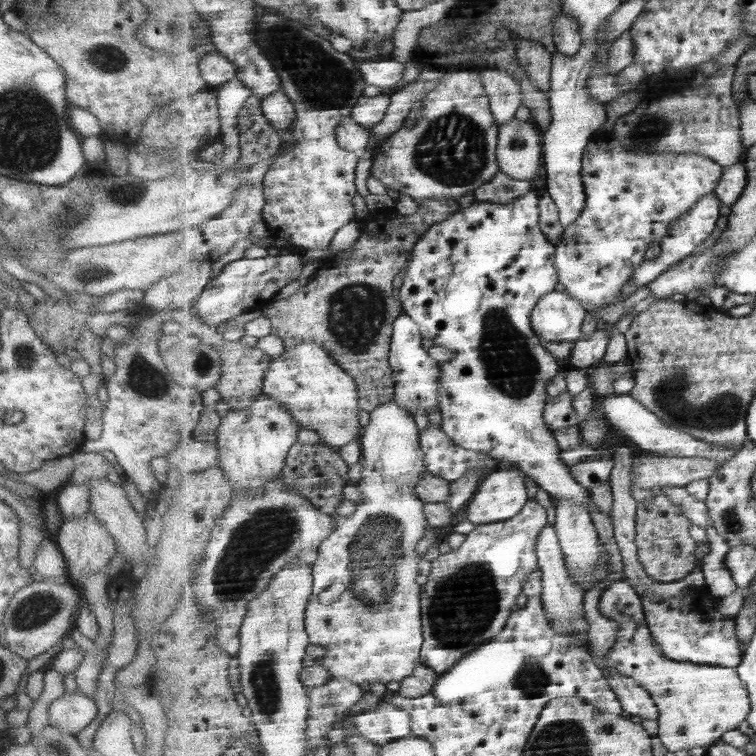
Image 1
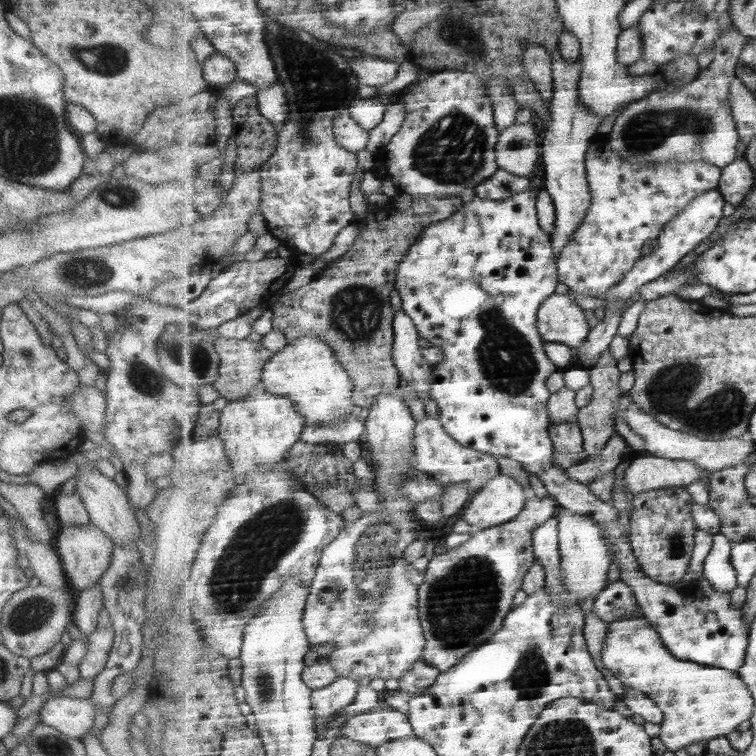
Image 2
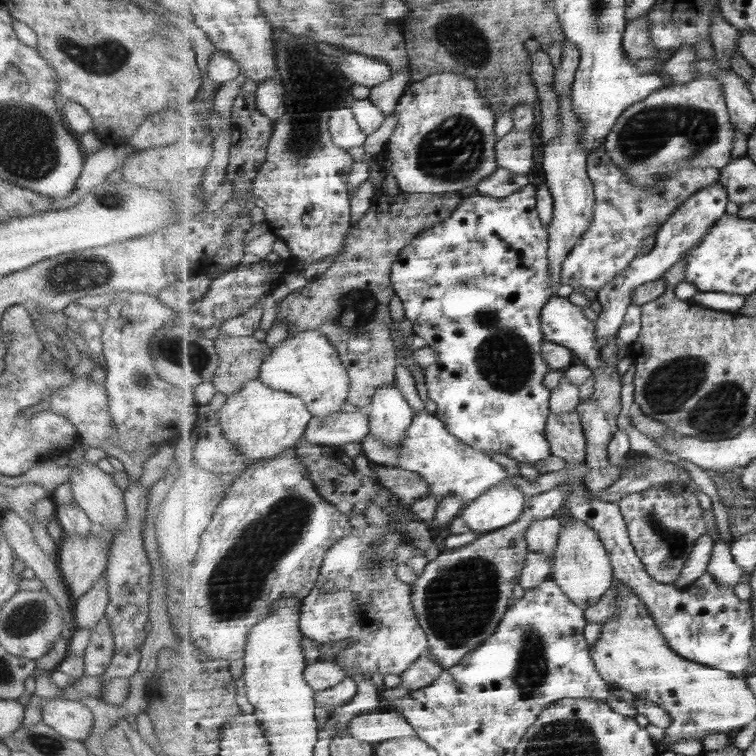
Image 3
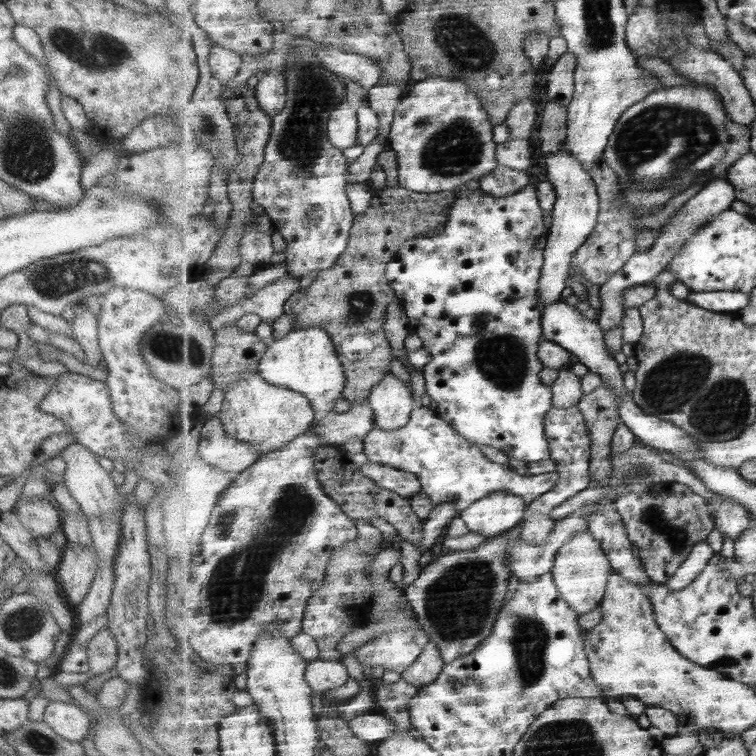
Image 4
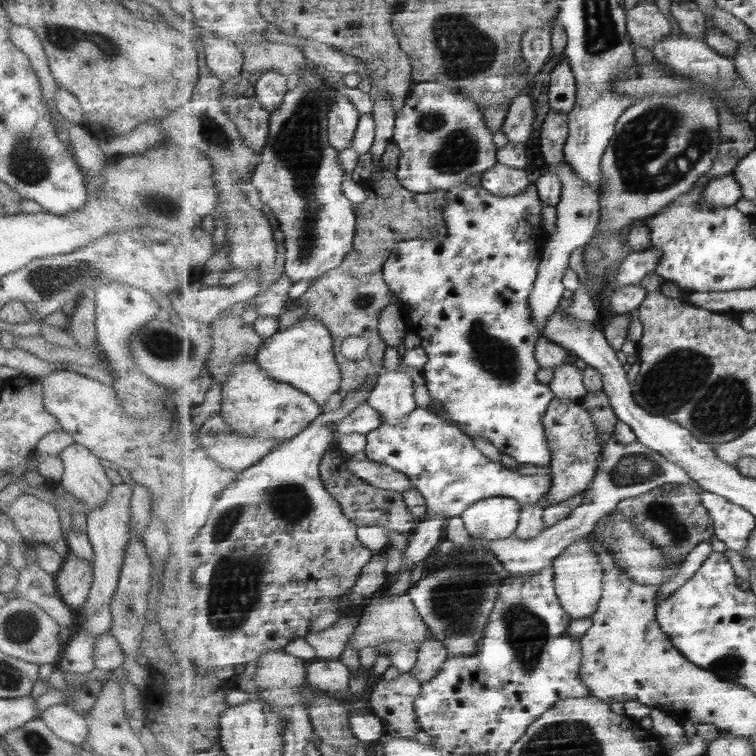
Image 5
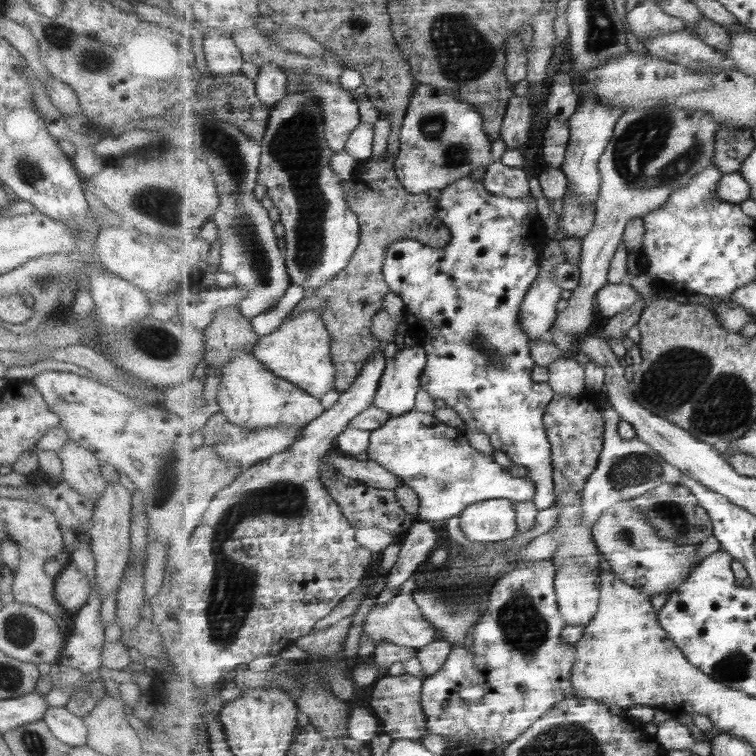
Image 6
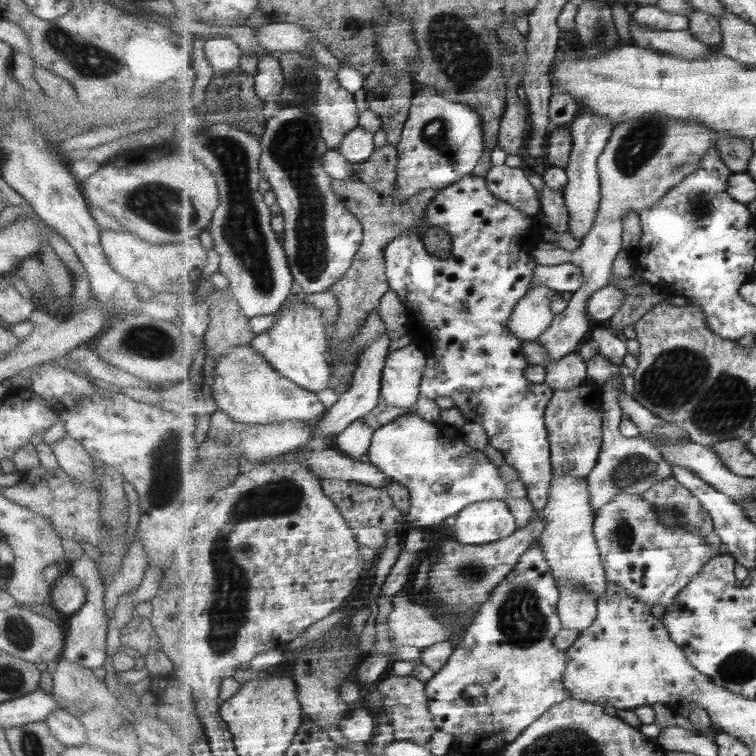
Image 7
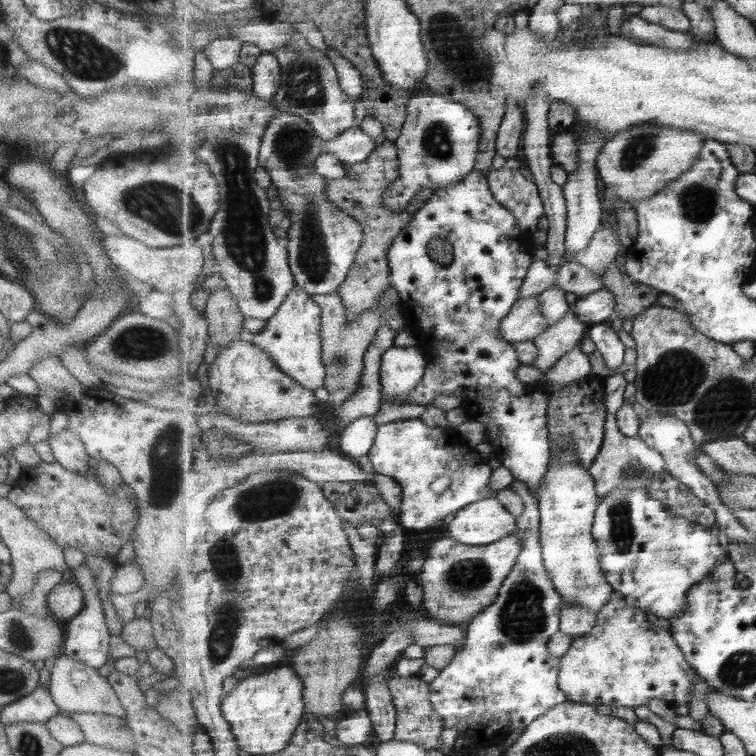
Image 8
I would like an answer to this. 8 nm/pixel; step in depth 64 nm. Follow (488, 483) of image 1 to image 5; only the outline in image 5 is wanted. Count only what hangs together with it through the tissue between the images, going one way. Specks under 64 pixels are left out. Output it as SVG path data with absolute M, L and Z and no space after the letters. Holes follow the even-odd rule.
M491 497L470 506L461 518L473 538L497 540L513 536L523 505L514 498Z

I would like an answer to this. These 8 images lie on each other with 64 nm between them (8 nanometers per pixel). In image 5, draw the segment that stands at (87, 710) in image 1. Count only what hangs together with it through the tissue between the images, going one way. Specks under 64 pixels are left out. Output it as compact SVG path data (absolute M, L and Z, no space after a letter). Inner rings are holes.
M60 703L48 706L39 718L55 736L69 744L80 746L86 741L88 735L86 718L69 705Z

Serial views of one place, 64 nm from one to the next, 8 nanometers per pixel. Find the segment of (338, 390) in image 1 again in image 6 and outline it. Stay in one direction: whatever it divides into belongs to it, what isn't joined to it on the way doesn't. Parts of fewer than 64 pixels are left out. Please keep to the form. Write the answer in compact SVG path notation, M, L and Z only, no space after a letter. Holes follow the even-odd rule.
M318 310L285 317L283 323L255 347L256 359L273 374L296 384L315 398L323 398L336 388L337 367L332 357L332 338Z

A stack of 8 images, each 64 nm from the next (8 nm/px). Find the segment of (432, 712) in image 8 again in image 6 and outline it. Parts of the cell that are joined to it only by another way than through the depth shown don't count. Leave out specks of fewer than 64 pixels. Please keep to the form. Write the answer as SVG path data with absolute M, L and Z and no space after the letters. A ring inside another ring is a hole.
M407 673L398 676L387 675L374 684L370 706L381 720L384 732L391 738L421 742L421 736L429 734L426 716L421 708L423 685L424 679Z

